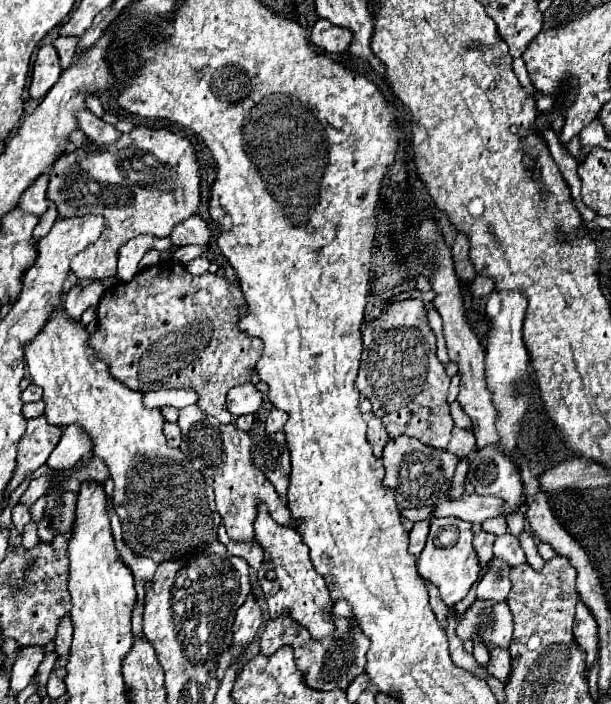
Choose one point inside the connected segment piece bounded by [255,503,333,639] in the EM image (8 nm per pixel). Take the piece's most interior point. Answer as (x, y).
(298, 587)

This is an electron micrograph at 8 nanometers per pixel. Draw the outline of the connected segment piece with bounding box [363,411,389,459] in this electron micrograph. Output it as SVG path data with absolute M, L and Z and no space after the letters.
M369 411L369 413L363 413L363 419L365 419L365 423L369 425L369 429L367 429L367 441L371 443L373 453L377 455L377 459L381 459L381 451L385 449L385 443L389 441L387 429L383 427L381 419L375 417L371 411Z

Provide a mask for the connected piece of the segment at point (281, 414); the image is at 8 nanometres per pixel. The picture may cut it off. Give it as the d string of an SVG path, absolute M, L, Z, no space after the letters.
M273 407L269 411L269 417L267 417L267 433L277 433L277 431L281 431L287 420L288 414L285 411Z

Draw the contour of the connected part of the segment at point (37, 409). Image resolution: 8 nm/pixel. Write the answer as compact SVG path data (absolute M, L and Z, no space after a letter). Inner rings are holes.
M37 401L37 403L27 403L23 405L23 415L27 419L33 419L33 417L41 417L45 411L45 403L43 401Z

